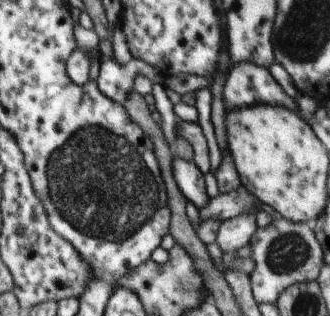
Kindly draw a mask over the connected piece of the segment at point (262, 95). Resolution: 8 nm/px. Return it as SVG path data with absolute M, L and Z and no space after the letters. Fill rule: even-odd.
M246 61L236 63L232 66L227 83L224 87L224 100L225 107L229 111L230 109L242 108L244 106L250 106L250 104L266 103L269 105L280 105L289 108L290 110L296 111L299 117L298 104L296 99L293 99L284 92L284 90L276 83L274 77L269 71L269 68L258 66L254 64L254 61Z

